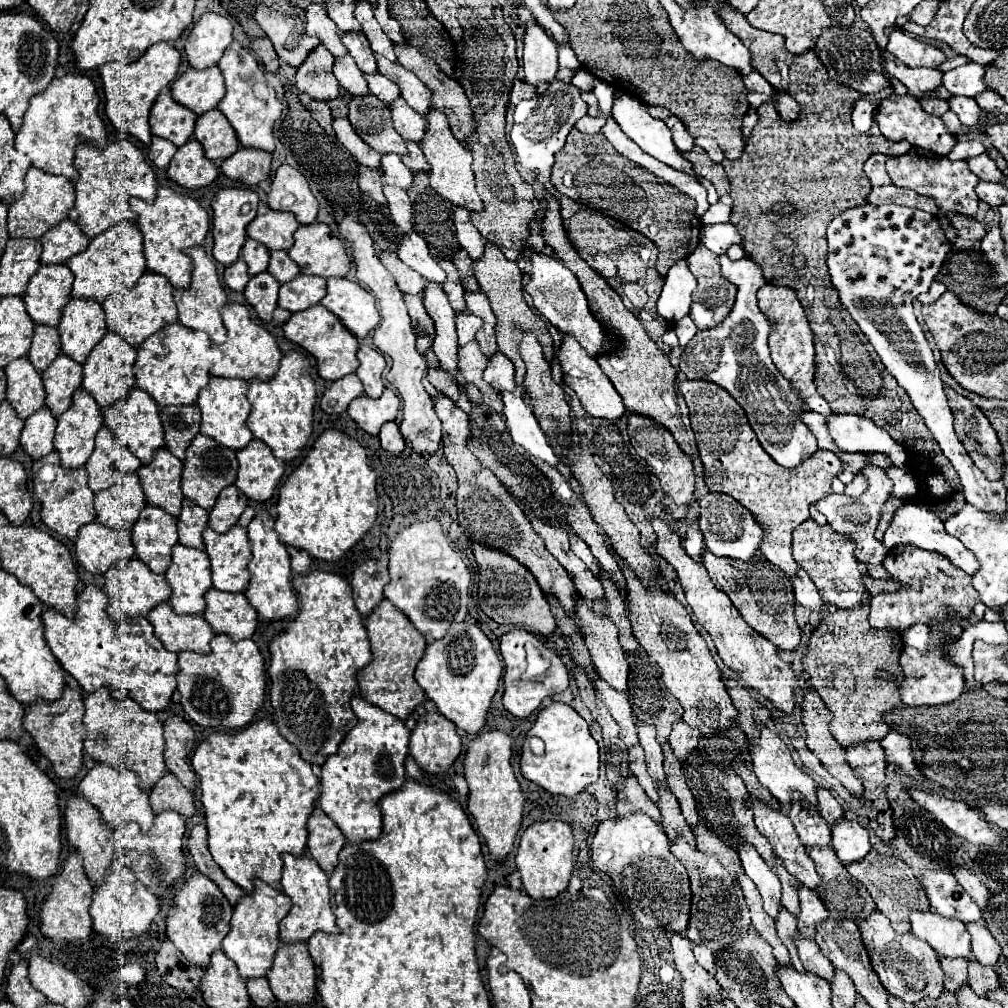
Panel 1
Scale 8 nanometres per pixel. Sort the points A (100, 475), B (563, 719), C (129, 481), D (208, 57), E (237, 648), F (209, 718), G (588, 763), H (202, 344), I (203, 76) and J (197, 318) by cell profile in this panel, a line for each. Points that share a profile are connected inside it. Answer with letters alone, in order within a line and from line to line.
A
B G
C
D
E F
H
I
J

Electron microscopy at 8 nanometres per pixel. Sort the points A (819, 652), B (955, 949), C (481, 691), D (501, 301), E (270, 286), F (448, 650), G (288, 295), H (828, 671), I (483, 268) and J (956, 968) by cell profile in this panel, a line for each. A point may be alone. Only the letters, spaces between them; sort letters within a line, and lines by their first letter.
A H
B
C F
D I
E
G
J

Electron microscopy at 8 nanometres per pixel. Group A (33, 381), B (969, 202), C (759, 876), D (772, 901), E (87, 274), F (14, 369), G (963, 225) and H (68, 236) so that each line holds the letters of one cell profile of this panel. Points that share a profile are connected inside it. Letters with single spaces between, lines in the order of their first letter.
A F
B
C D
E
G
H

